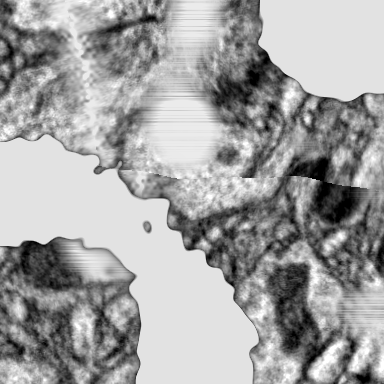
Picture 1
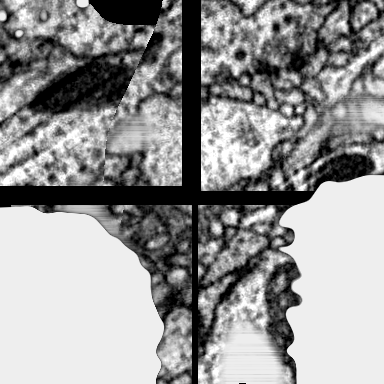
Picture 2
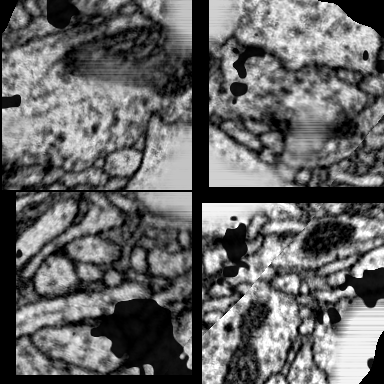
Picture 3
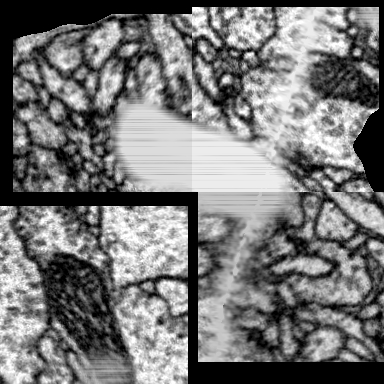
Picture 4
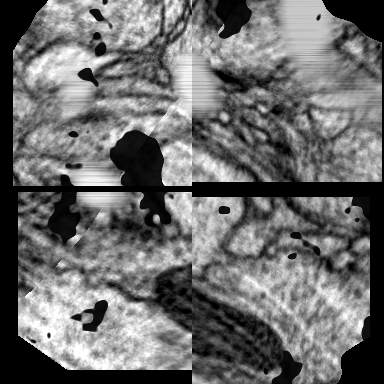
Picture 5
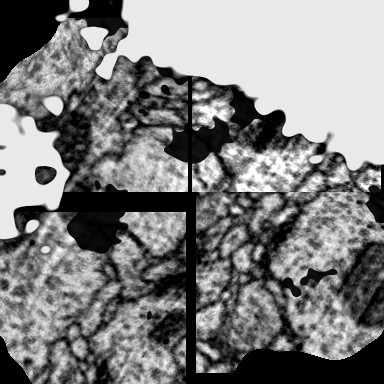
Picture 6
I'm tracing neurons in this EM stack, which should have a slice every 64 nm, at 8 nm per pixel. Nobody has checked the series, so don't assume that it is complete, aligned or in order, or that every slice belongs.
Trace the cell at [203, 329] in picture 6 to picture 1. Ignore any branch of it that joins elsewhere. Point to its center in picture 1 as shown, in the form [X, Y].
[122, 314]

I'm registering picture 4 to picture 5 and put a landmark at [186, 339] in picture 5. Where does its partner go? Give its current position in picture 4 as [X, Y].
[36, 306]

